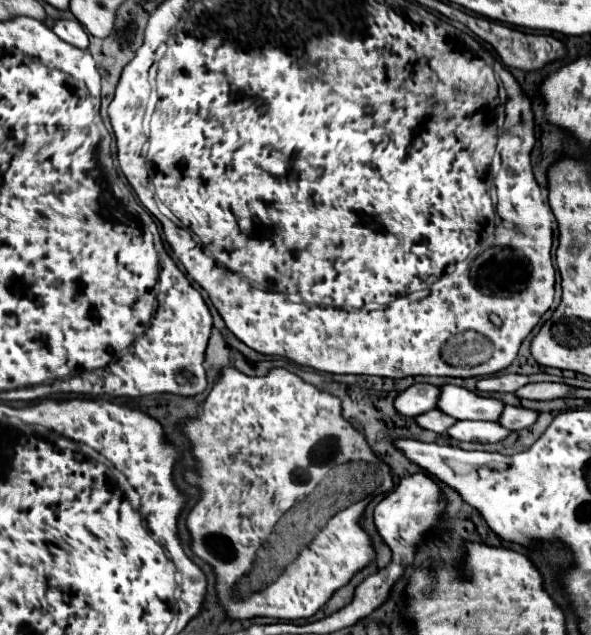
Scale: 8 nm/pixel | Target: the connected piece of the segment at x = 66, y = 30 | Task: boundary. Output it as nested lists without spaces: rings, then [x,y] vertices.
[[[59,20],[55,26],[53,26],[53,32],[57,32],[57,36],[81,50],[87,50],[89,48],[89,36],[87,32],[83,30],[83,26],[77,22],[77,20]]]

